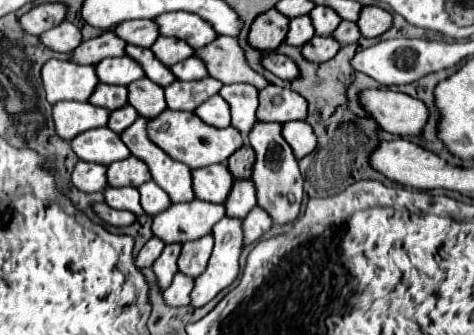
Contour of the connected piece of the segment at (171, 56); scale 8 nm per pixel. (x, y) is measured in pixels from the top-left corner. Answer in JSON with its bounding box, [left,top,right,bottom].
[151,37,193,65]

